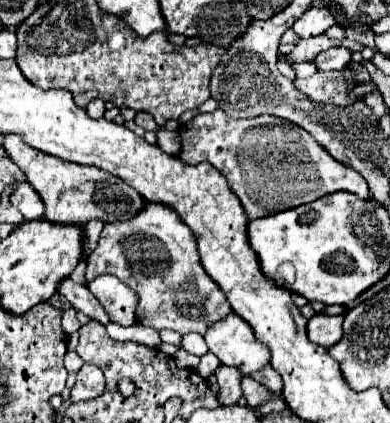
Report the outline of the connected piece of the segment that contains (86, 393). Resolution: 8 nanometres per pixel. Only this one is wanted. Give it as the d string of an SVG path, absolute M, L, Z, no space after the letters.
M85 363L77 373L77 383L71 389L71 401L89 401L105 391L105 377L97 365Z

